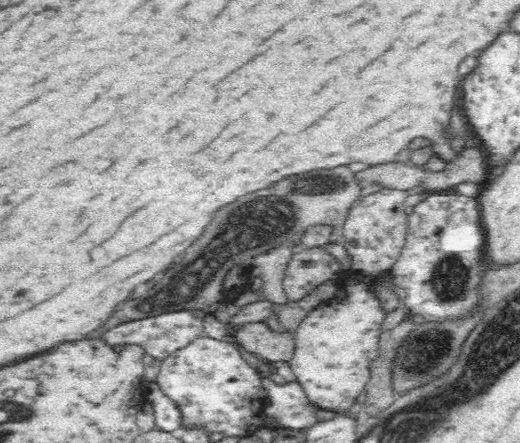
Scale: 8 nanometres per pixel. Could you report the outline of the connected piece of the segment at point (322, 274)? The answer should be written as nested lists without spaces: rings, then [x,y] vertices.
[[[321,247],[297,249],[282,280],[287,300],[298,303],[322,283],[333,282],[340,272],[338,261]]]

